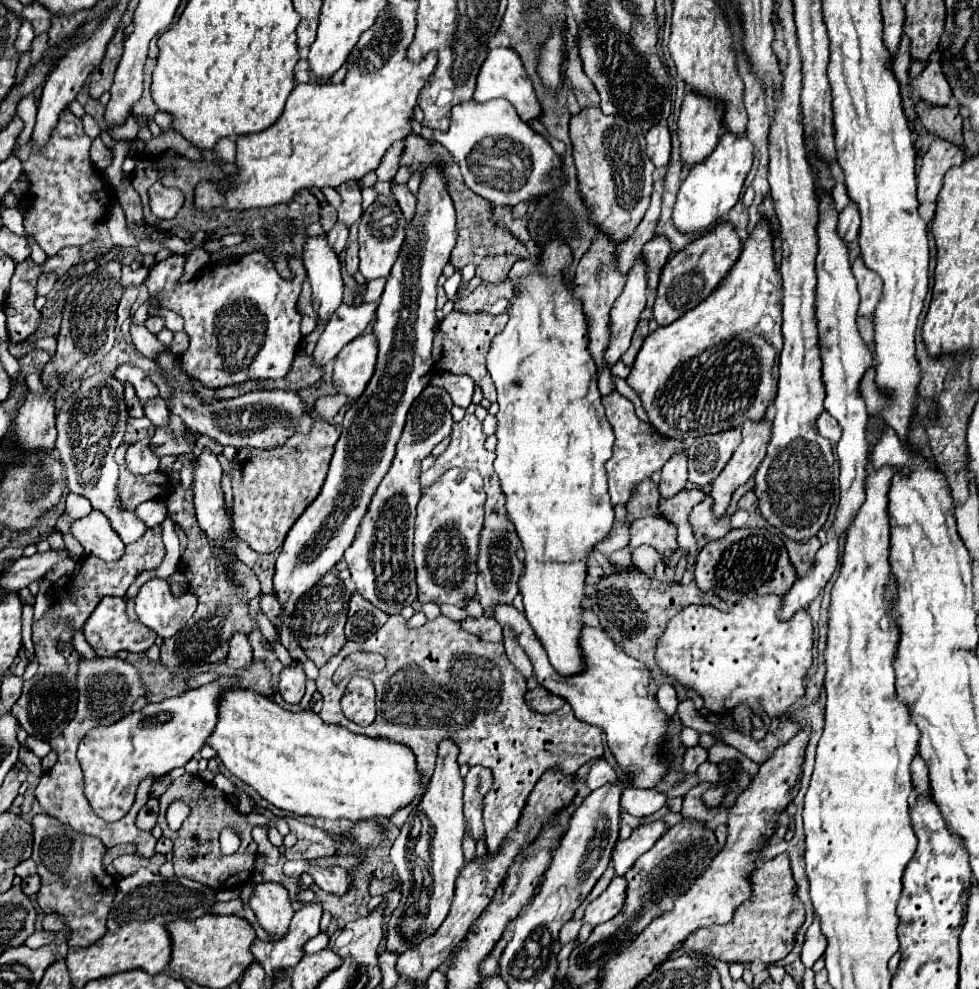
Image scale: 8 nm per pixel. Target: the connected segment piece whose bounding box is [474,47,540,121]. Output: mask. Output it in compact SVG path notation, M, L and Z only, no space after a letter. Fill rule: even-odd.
M496 47L496 49L490 49L488 51L488 57L484 61L484 65L480 67L480 73L478 73L478 81L476 81L476 93L474 93L474 101L478 103L486 103L490 99L506 99L514 105L514 109L518 111L520 119L522 121L530 121L530 119L536 119L540 115L540 105L536 101L536 95L534 95L534 89L532 89L532 83L524 71L524 65L518 57L518 53L514 53L510 47Z

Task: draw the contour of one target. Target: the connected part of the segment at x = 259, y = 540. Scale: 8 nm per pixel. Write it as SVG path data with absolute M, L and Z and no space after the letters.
M316 419L308 433L294 433L282 445L270 449L242 447L230 459L230 471L224 475L232 479L234 531L256 553L276 551L296 517L320 493L338 435L340 431L334 425Z

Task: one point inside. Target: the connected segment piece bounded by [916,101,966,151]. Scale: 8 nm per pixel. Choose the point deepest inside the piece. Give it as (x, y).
(945, 122)

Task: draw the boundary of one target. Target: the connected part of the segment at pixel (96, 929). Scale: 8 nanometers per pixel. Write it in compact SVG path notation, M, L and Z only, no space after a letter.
M46 813L34 815L32 827L34 827L32 859L36 861L38 875L42 879L38 903L46 913L56 911L66 919L68 927L72 929L68 945L86 947L106 933L106 917L110 911L110 901L114 897L116 881L102 869L102 857L106 847L100 839L82 835L70 829L70 825L64 825L62 821Z

